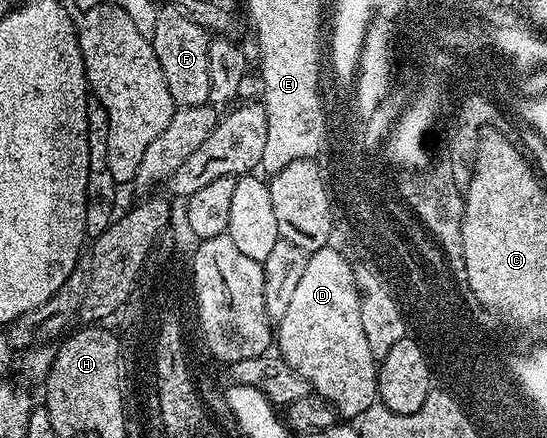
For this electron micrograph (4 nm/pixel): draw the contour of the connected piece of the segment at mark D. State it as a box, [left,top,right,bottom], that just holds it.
[277,248,379,418]

